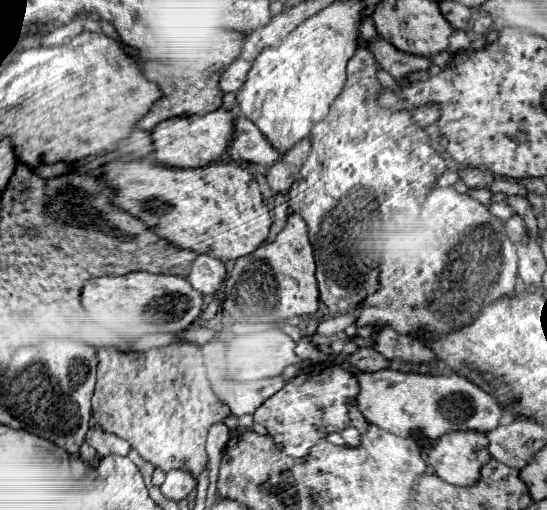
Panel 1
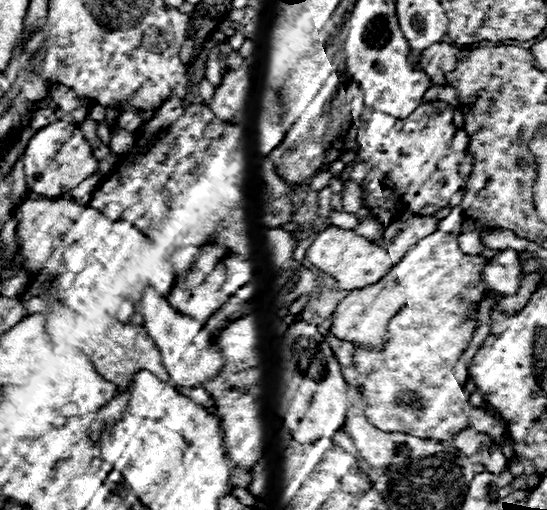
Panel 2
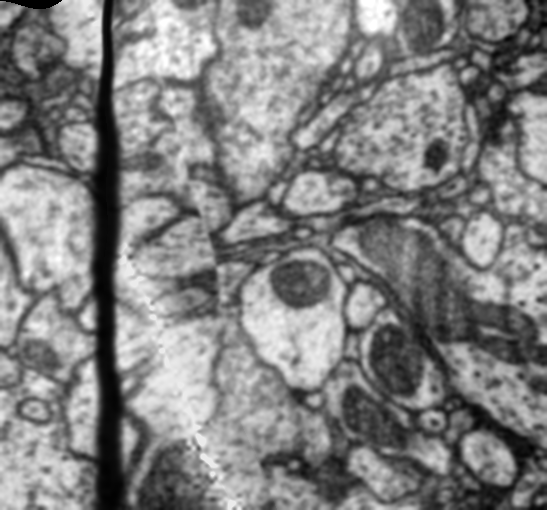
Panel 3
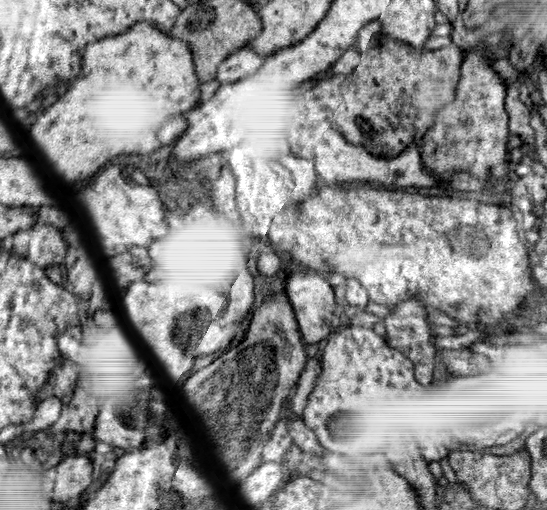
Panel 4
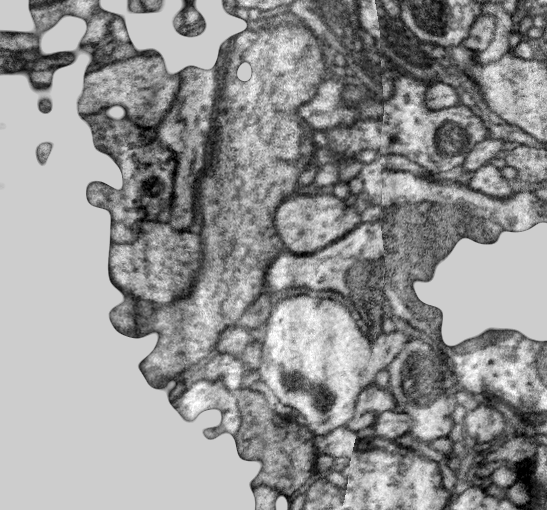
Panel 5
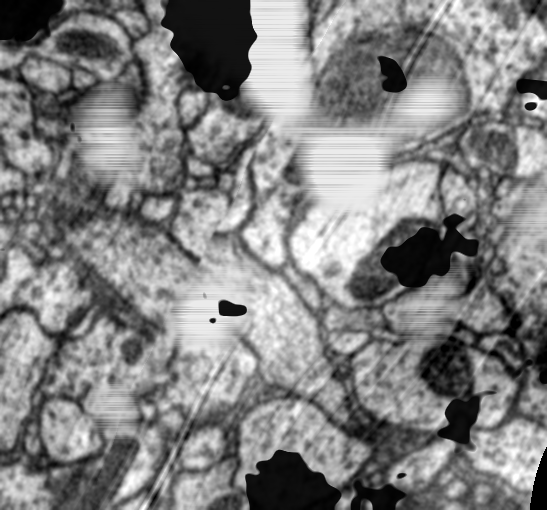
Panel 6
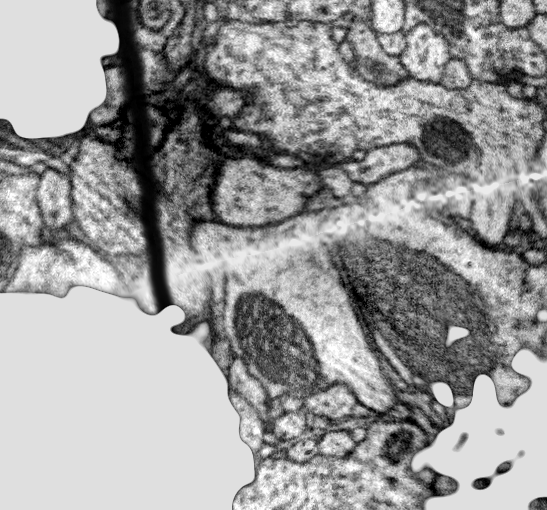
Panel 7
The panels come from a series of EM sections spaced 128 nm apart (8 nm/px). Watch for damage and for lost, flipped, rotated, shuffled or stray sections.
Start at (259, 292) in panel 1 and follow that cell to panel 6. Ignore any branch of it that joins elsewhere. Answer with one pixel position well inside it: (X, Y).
(215, 363)

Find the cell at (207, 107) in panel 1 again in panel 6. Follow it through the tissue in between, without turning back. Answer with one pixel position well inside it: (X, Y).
(207, 498)

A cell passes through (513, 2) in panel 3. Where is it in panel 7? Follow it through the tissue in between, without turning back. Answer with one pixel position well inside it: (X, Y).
(457, 76)

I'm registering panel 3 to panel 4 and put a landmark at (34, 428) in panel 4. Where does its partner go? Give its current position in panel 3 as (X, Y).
(426, 482)

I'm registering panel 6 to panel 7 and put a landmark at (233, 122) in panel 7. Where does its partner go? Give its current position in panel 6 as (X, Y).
(130, 229)

